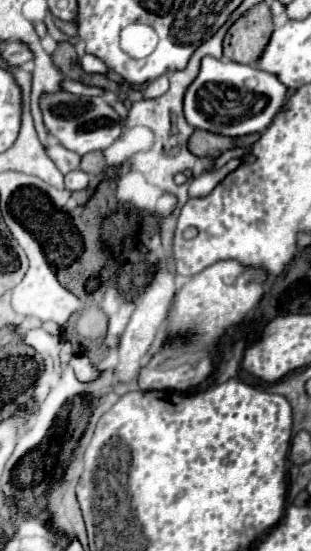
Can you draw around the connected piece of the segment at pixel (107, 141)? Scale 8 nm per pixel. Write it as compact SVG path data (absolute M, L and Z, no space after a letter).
M60 91L54 95L44 95L40 107L48 131L66 149L78 155L86 155L90 151L104 151L122 135L120 115L102 97L78 97L68 91Z

